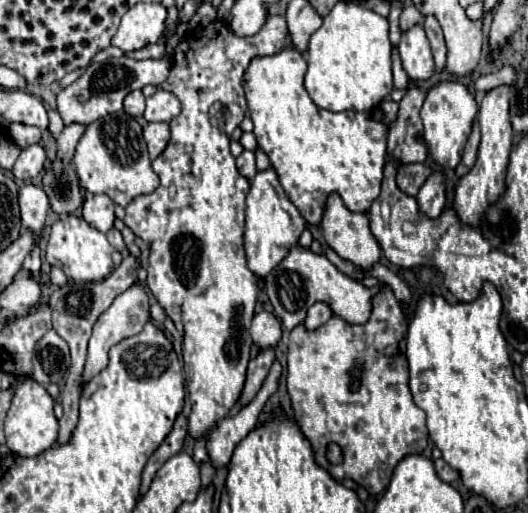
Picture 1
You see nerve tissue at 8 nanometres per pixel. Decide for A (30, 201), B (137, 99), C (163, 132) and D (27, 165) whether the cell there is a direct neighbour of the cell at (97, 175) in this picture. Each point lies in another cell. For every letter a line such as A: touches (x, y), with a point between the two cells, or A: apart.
A: apart
B: touches (131, 115)
C: touches (145, 142)
D: apart

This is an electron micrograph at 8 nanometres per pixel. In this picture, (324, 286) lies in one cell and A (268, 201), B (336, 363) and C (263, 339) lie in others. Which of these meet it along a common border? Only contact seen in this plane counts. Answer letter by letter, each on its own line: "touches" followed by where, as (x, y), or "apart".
A: touches (278, 264)
B: touches (361, 323)
C: touches (278, 318)

